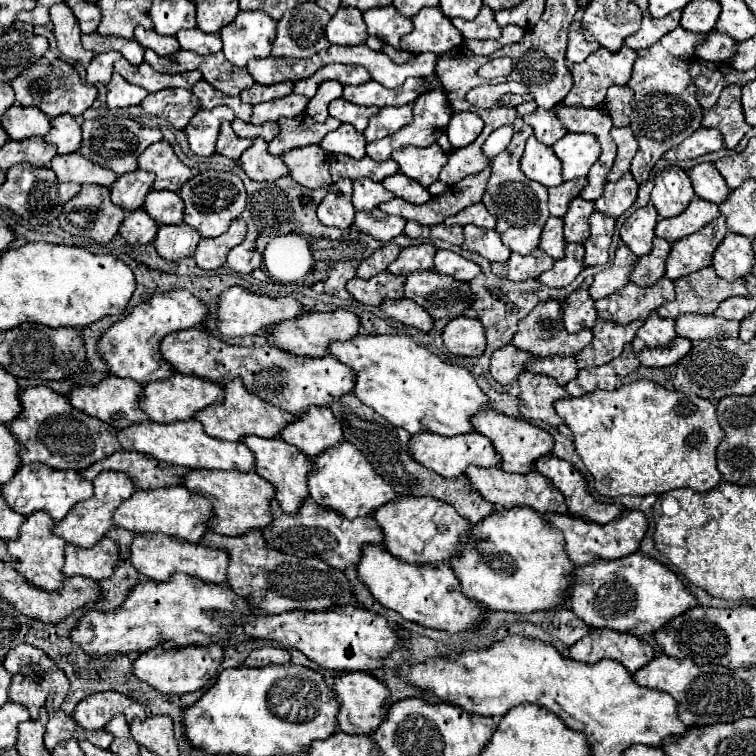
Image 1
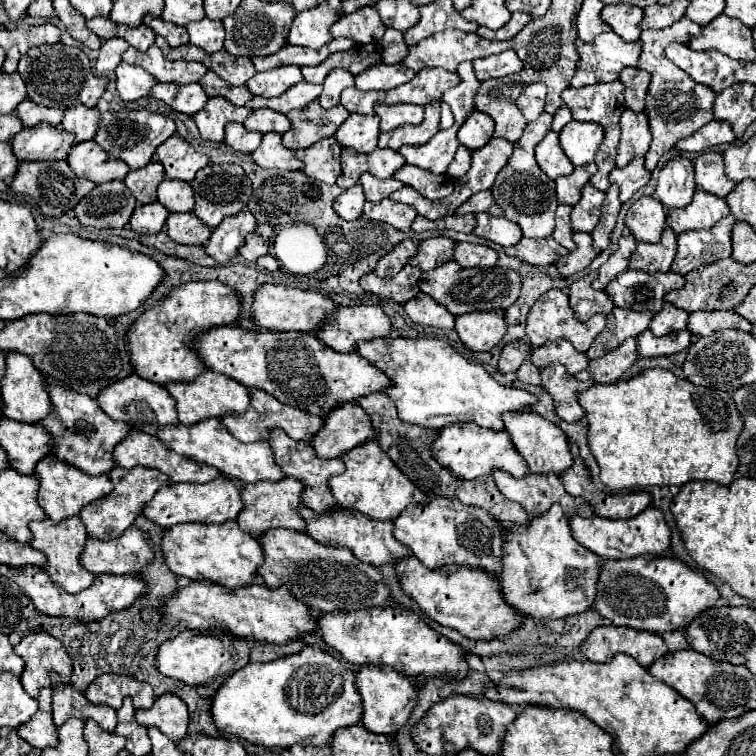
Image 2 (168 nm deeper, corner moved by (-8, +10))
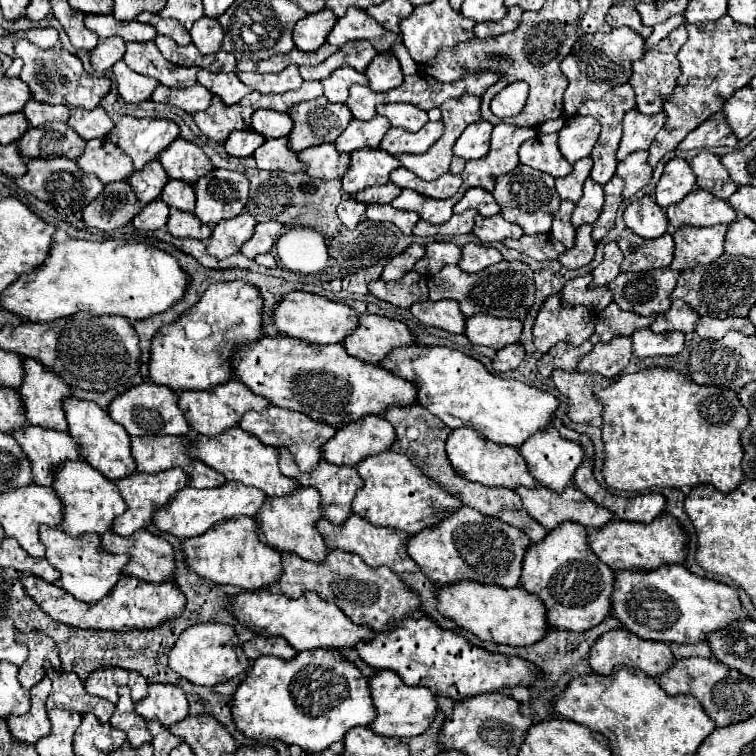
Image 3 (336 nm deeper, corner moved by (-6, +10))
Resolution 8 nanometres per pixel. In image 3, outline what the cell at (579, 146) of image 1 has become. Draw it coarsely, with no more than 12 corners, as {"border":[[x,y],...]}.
{"border":[[570,116],[558,132],[562,156],[574,164],[590,156],[600,126],[590,116]]}

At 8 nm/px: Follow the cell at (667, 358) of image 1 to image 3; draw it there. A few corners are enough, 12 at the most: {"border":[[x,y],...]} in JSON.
{"border":[[682,332],[632,334],[638,358],[674,356],[684,348]]}

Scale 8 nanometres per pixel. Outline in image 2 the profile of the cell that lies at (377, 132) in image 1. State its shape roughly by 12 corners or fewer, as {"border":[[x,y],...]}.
{"border":[[378,104],[380,130],[420,124],[424,108],[416,104]]}

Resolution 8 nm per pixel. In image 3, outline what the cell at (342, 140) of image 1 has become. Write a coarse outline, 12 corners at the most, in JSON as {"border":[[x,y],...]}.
{"border":[[376,114],[352,120],[338,136],[338,152],[378,148],[390,122]]}

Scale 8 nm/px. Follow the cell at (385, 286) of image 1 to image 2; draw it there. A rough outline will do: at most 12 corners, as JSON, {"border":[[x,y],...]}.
{"border":[[406,264],[396,276],[368,272],[360,286],[398,304],[420,288],[420,268]]}

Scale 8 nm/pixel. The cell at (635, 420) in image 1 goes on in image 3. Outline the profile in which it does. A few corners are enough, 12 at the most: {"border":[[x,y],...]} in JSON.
{"border":[[670,368],[604,402],[604,478],[644,492],[742,480],[748,412]]}

